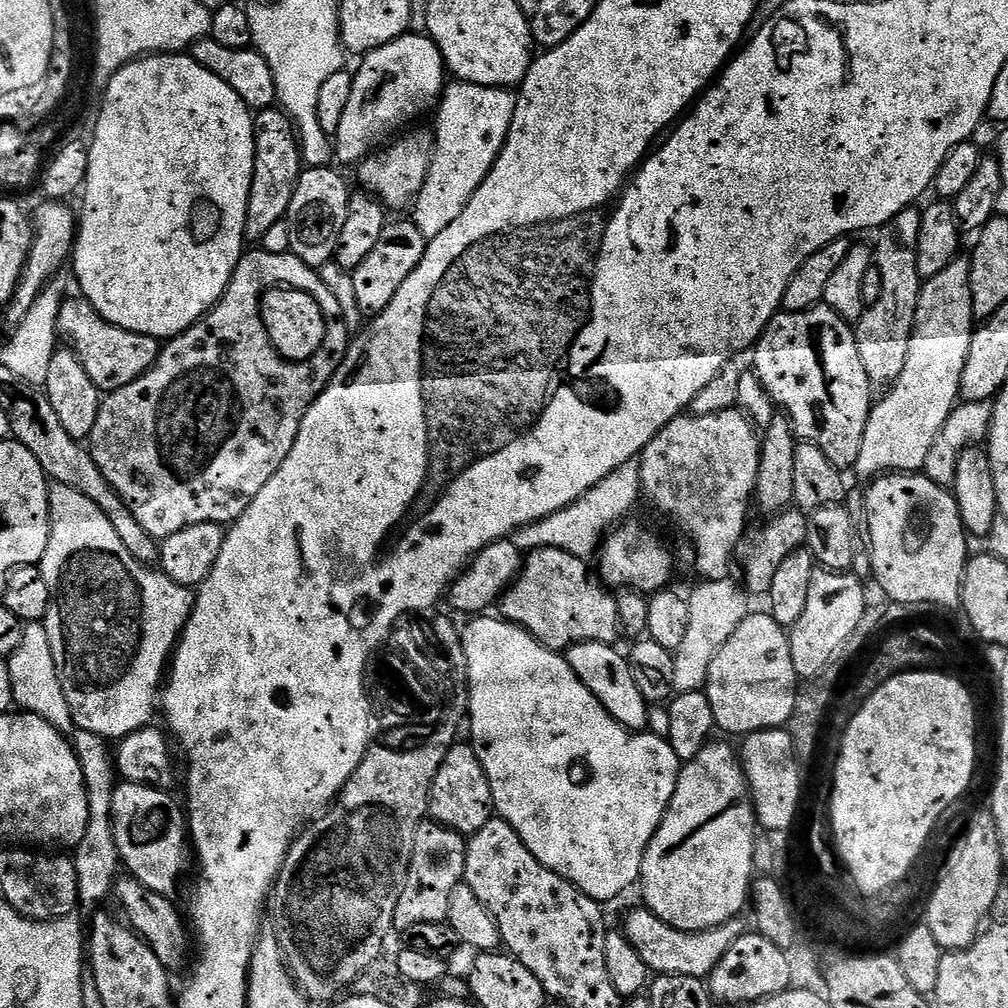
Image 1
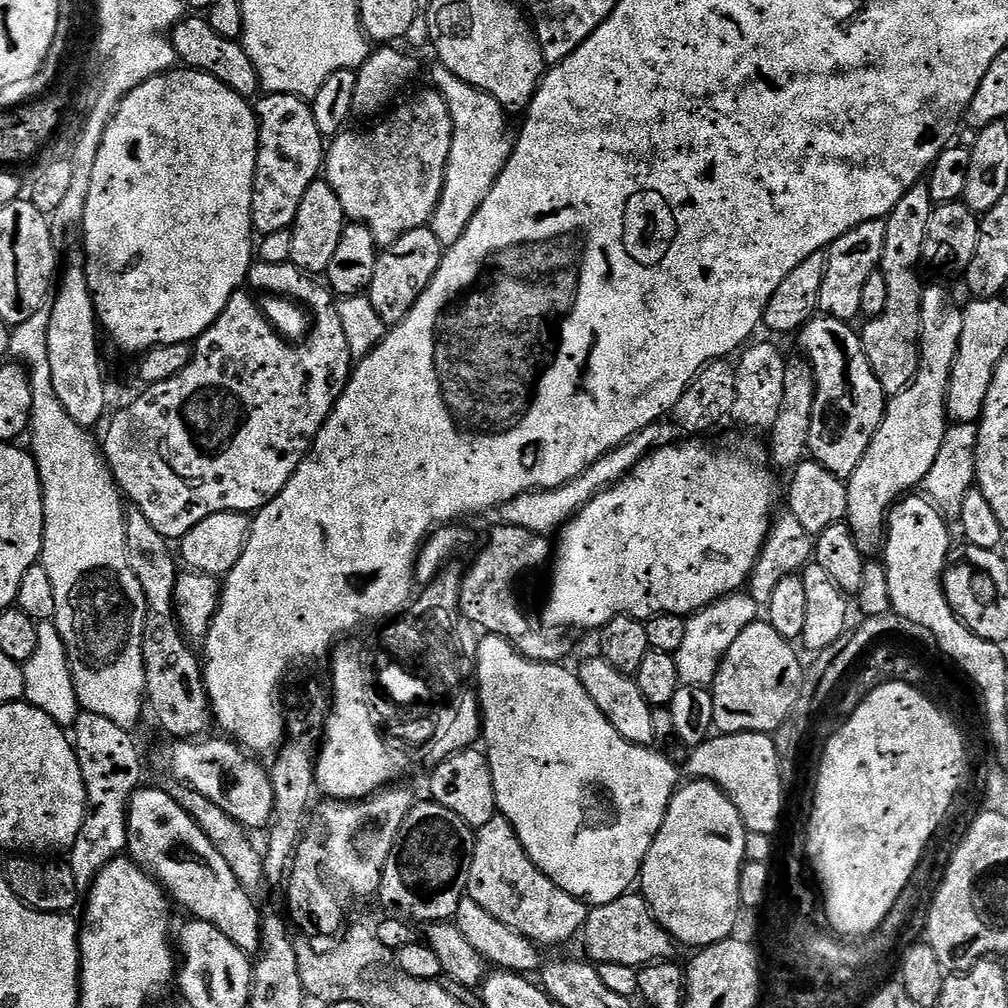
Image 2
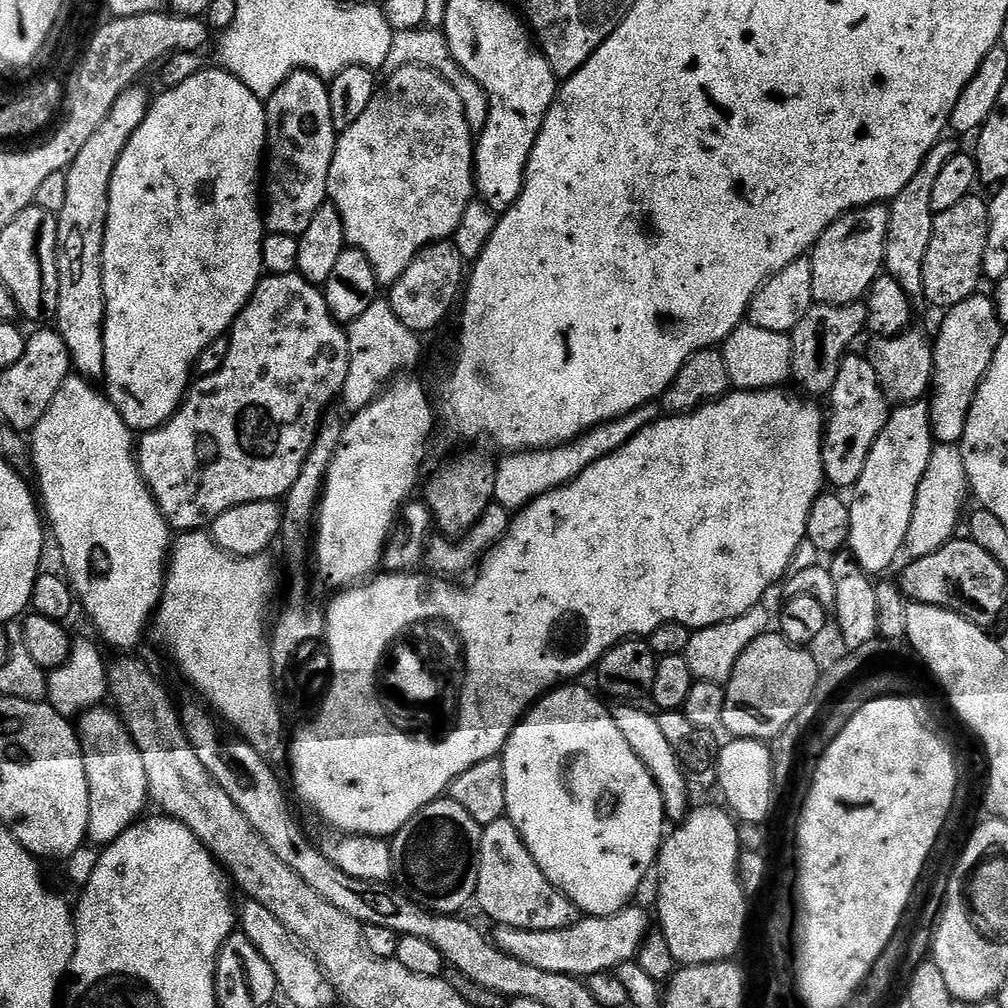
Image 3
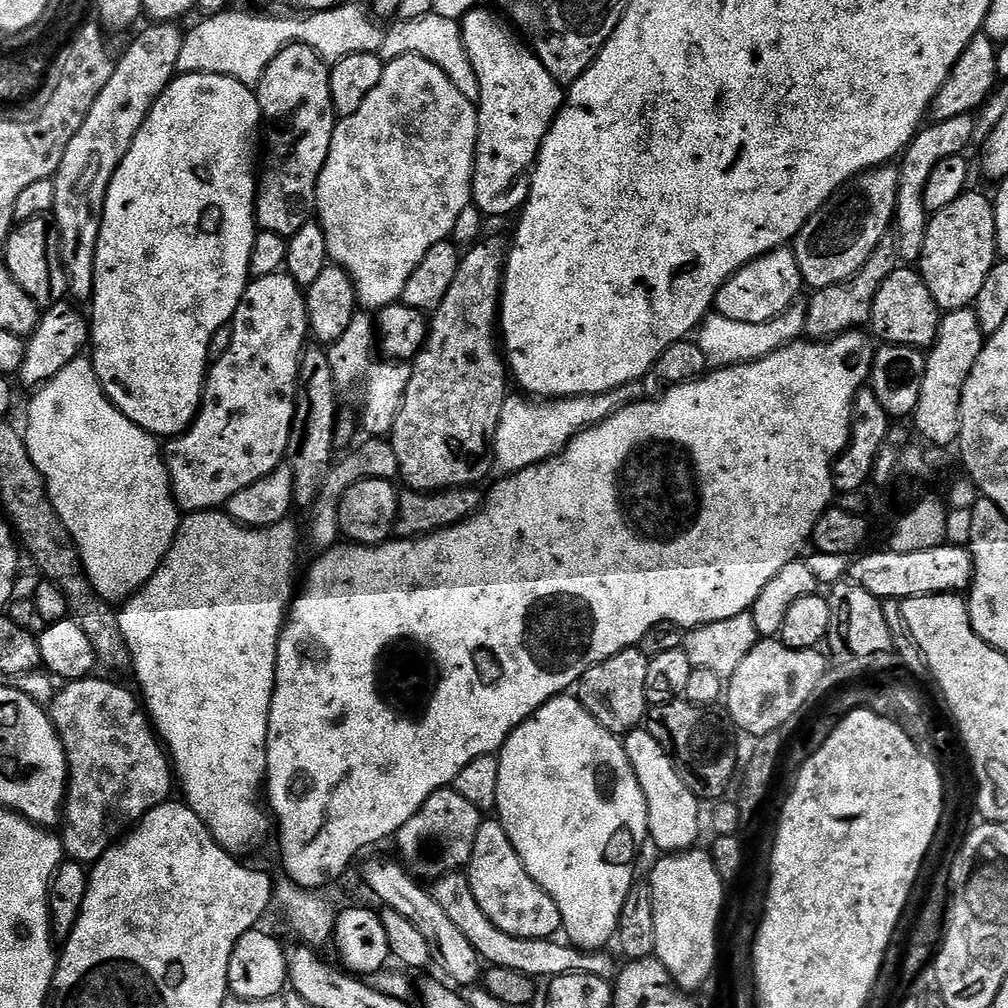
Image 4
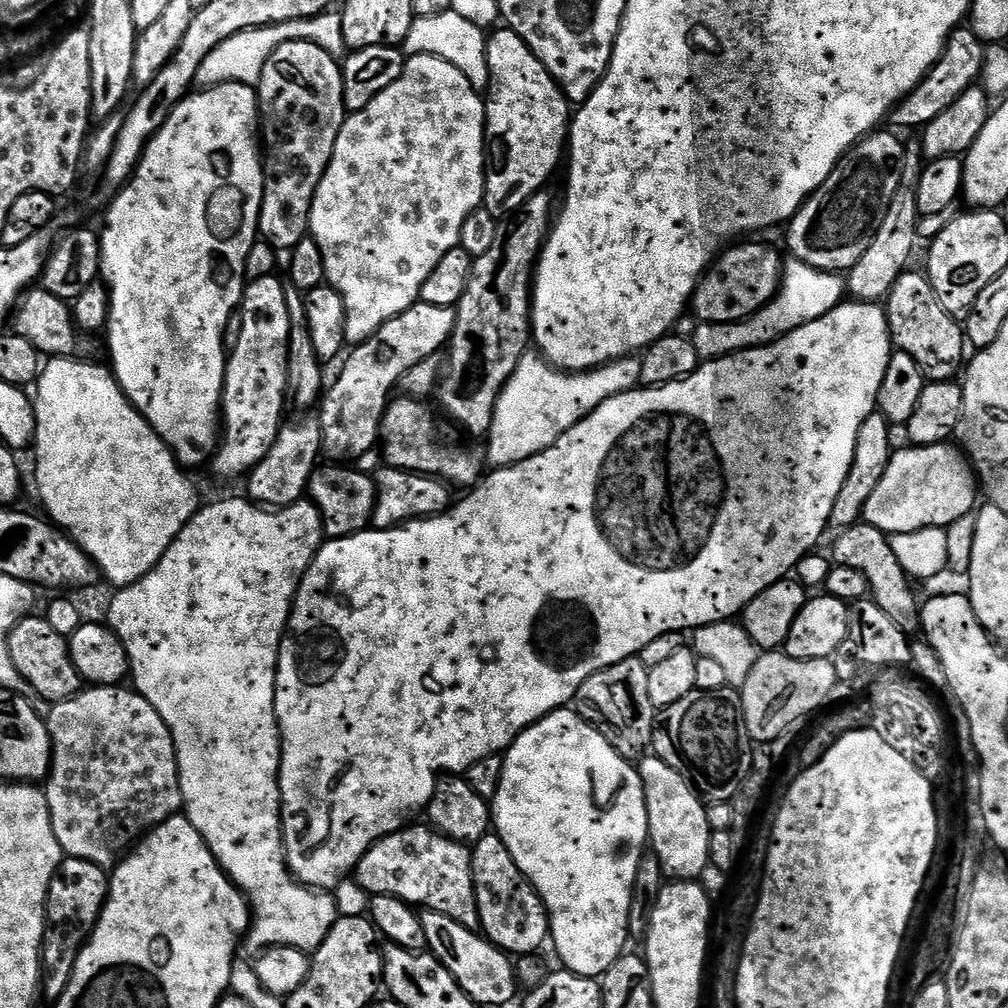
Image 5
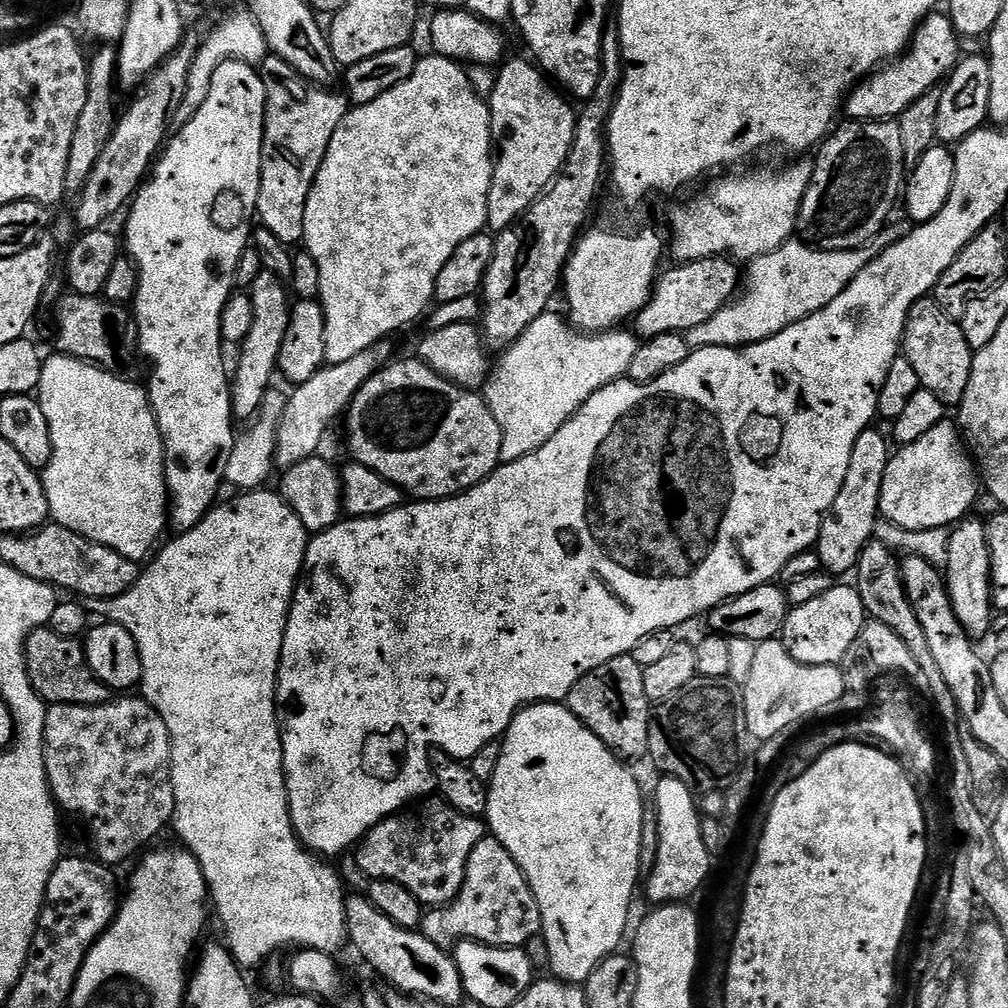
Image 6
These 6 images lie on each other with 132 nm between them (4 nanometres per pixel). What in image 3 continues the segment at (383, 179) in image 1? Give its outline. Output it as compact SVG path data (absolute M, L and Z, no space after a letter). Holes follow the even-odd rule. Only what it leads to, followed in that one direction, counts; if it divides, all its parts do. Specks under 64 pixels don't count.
M411 64L391 73L387 78L389 80L385 84L383 81L379 85L370 106L366 106L366 110L362 110L359 118L336 137L336 149L328 175L328 200L336 207L342 218L345 241L351 247L358 249L370 262L370 266L374 266L374 274L381 285L391 286L400 279L421 248L455 237L465 210L474 200L474 130L466 122L466 112L462 106L462 98L458 98L458 90L454 90L454 86L450 86L450 82L446 82L441 76L434 74L434 70L419 68L417 64Z

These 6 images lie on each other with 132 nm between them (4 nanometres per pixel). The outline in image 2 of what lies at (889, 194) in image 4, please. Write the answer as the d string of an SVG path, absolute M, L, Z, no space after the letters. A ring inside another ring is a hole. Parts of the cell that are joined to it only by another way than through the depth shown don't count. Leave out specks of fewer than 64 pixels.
M884 220L862 222L862 226L854 226L842 238L835 240L826 249L828 261L826 274L822 278L819 311L835 320L855 321L860 316L862 306L862 289L870 274L878 271L880 259L886 246L886 223Z

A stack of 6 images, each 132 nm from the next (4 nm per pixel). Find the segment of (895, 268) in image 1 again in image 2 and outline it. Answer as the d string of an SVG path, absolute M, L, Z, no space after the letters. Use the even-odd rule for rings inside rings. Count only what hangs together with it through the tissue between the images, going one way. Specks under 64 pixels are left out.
M917 186L904 195L898 206L886 220L886 246L880 259L879 271L886 278L886 310L880 316L873 316L860 332L860 341L866 350L866 358L874 370L874 378L882 386L885 397L891 398L902 394L914 382L920 365L920 315L922 314L922 298L925 285L920 284L922 261L924 259L924 243L926 242L926 226L930 226L930 197L923 187Z

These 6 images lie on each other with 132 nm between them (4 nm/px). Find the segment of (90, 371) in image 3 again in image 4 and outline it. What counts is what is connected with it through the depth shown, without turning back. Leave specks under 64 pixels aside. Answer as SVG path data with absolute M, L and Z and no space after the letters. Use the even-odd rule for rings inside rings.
M152 22L145 32L135 33L136 41L124 52L124 57L115 61L110 82L94 98L94 106L90 114L86 114L86 122L82 122L82 130L74 134L73 141L66 148L66 158L62 158L62 166L56 171L54 183L54 223L60 237L60 258L64 261L64 269L68 275L68 290L73 301L91 301L94 290L94 258L98 246L98 234L104 217L106 194L110 190L110 182L124 161L124 155L130 150L138 130L152 113L156 100L166 91L169 84L176 79L179 55L182 54L185 33L180 32L180 24L176 22Z

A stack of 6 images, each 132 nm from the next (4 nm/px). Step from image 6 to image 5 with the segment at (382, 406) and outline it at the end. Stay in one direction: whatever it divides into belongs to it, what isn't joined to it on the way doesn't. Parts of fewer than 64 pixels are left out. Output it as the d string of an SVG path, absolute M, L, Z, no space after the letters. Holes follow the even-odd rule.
M393 399L380 420L378 440L382 445L383 463L390 468L418 472L421 476L436 476L452 486L475 485L486 472L485 453L468 444L452 444L453 425L445 422L439 415L436 417L424 405L426 403L423 399L401 399Z

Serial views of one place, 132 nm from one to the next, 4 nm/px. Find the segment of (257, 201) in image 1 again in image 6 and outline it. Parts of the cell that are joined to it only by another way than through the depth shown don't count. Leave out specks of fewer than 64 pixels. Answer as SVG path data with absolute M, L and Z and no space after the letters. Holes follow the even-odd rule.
M265 56L258 71L266 90L266 102L256 214L262 227L270 230L278 242L295 246L304 238L306 202L314 178L326 158L334 130L338 130L342 118L350 111L350 101L347 95L339 96L332 92L336 90L312 83L280 56Z

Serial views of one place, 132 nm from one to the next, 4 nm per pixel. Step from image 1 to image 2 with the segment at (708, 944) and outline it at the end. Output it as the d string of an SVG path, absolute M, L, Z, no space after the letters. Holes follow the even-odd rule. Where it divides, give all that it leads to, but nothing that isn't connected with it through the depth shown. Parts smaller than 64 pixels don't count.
M629 894L609 904L595 905L589 911L588 923L584 925L583 940L584 948L588 951L587 959L597 966L617 964L639 970L645 964L672 960L674 956L672 935L659 924L651 906L640 894Z

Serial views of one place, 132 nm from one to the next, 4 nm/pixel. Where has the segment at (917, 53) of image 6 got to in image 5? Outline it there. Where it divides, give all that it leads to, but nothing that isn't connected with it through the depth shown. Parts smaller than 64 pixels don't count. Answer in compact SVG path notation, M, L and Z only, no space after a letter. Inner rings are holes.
M971 27L957 28L948 40L943 56L928 71L926 79L905 100L896 105L890 117L890 124L893 124L891 127L922 130L927 124L934 122L934 118L938 118L942 110L950 110L950 106L954 106L954 102L958 102L958 98L962 98L962 94L981 79L985 47L985 41L979 40L972 33Z

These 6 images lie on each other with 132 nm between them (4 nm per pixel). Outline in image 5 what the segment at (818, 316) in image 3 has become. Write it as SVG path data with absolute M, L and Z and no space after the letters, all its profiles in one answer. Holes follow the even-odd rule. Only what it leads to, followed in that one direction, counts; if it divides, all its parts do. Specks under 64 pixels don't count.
M909 143L904 150L898 194L894 194L894 202L890 202L890 210L886 210L886 218L882 218L882 226L878 226L874 242L870 242L866 254L862 254L862 258L858 258L856 265L849 268L846 273L846 292L851 299L883 301L894 286L894 282L898 282L902 273L909 271L911 264L908 263L916 252L916 239L920 236L922 223L918 210L918 182L925 163L923 147L919 143Z

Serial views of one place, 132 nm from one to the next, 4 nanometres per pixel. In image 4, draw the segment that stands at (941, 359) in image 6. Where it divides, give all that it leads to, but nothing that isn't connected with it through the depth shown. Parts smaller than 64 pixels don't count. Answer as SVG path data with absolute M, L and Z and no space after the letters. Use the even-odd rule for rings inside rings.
M898 266L892 271L890 278L882 282L882 290L874 294L871 335L877 341L884 340L880 342L888 346L928 350L938 338L941 319L942 309L934 302L934 294L930 294L919 271L912 266Z

